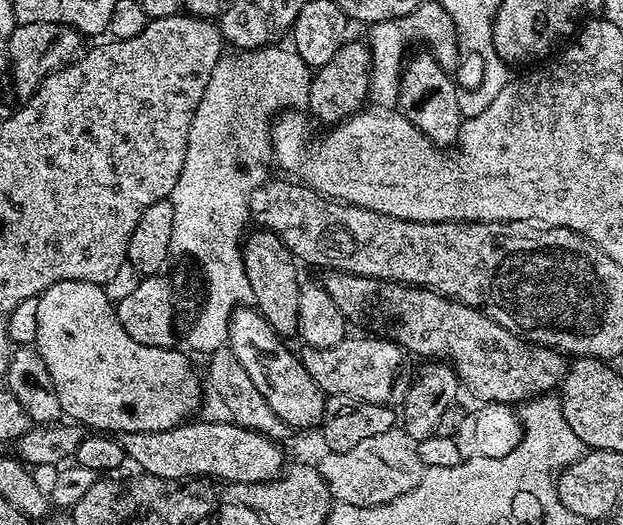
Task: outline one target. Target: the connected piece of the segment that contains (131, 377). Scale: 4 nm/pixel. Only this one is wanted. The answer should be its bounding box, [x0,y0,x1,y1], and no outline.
[34,280,202,436]

